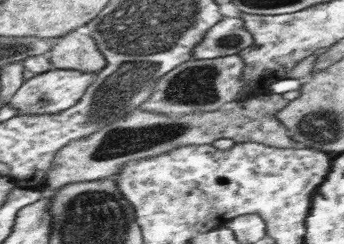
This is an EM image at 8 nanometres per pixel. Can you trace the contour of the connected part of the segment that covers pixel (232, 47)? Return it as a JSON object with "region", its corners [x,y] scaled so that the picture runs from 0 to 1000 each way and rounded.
{"region":[[[660,70],[596,135],[584,176],[561,197],[561,242],[625,242],[683,225],[738,176],[741,160],[718,127],[706,78]]]}

